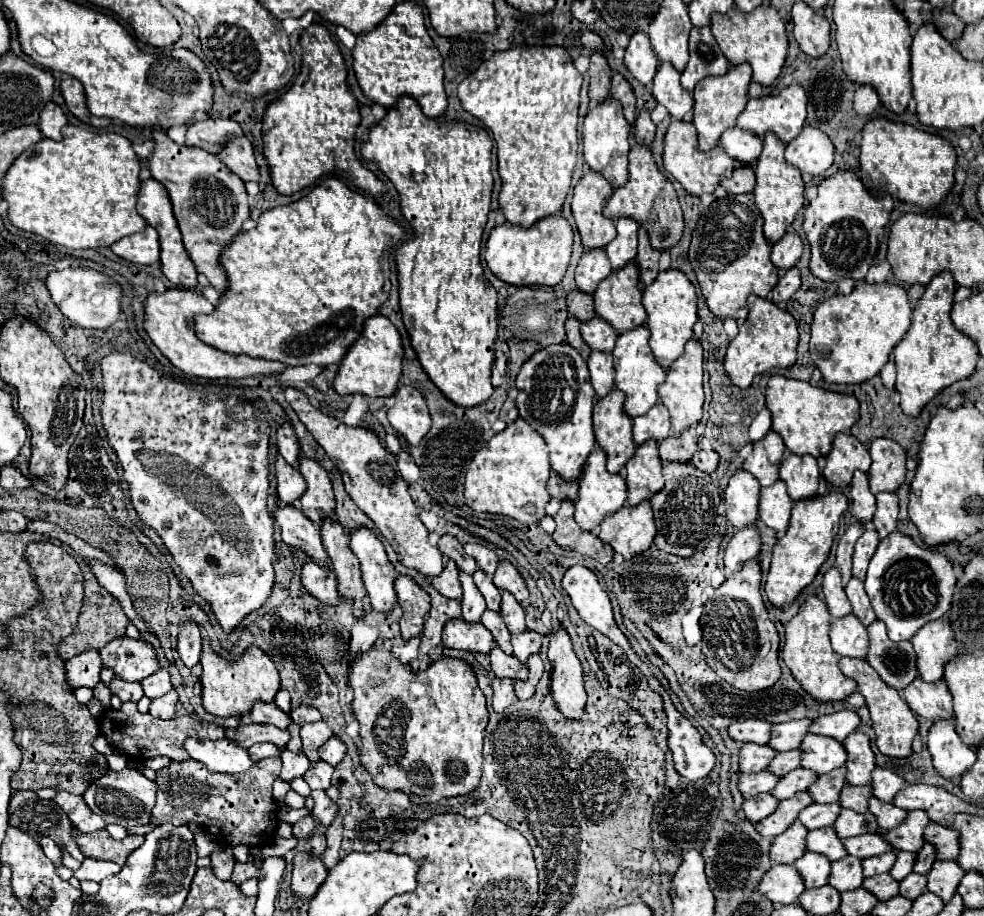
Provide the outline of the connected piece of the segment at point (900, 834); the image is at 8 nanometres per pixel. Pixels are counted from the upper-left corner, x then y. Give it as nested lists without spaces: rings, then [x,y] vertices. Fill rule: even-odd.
[[[910,811],[902,827],[896,827],[892,831],[878,831],[878,833],[882,833],[896,849],[918,853],[926,843],[922,839],[922,831],[926,831],[928,823],[930,819],[926,819],[926,811]]]

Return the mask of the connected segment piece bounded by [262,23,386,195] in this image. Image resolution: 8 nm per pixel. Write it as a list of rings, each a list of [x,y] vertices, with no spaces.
[[[312,23],[308,29],[304,29],[300,35],[300,45],[304,53],[302,53],[302,69],[298,77],[294,79],[288,93],[272,101],[264,111],[264,127],[262,127],[264,155],[270,165],[270,175],[276,191],[282,195],[292,195],[312,185],[322,175],[336,175],[358,185],[366,193],[372,195],[384,193],[386,191],[384,183],[374,173],[364,169],[354,153],[354,133],[360,123],[360,113],[358,113],[358,103],[346,85],[346,65],[338,45],[332,41],[330,31],[322,23]]]

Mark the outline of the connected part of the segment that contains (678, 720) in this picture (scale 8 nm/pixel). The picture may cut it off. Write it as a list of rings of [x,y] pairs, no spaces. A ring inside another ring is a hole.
[[[662,687],[662,697],[664,697],[664,711],[668,715],[666,723],[670,731],[668,747],[672,749],[676,771],[690,781],[708,777],[708,773],[716,765],[716,755],[712,753],[712,749],[704,745],[700,731],[682,713],[676,711],[664,687]]]

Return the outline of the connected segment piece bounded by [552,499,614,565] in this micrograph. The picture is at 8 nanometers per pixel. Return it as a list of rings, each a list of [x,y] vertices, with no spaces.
[[[564,499],[560,511],[554,515],[556,521],[556,531],[554,531],[554,541],[560,547],[570,547],[582,555],[588,555],[602,565],[610,563],[614,557],[614,549],[606,543],[602,543],[592,531],[582,531],[578,523],[572,517],[572,501]]]

